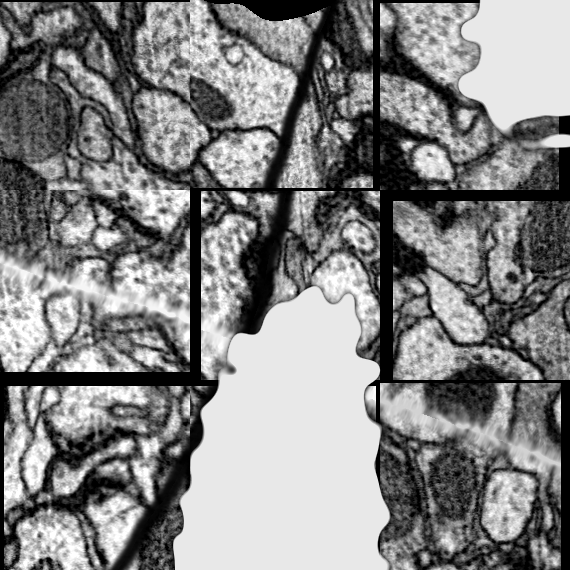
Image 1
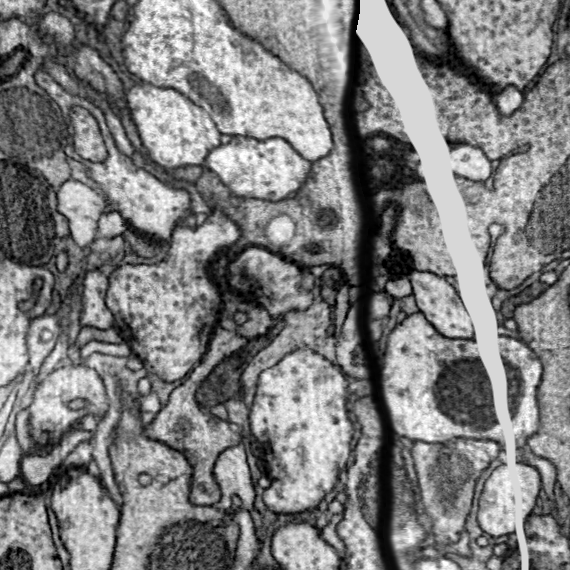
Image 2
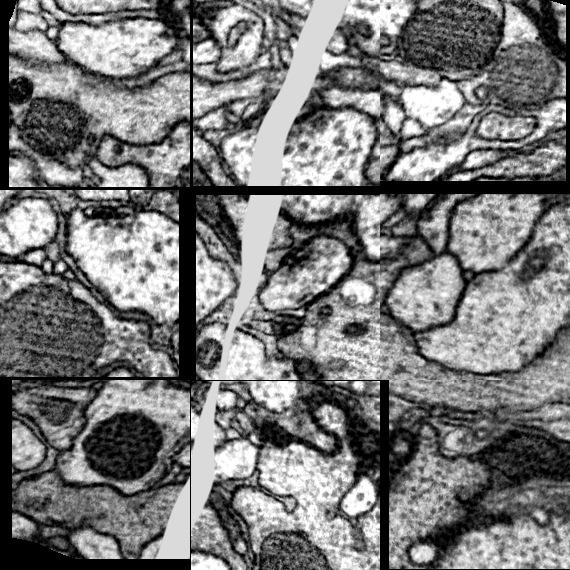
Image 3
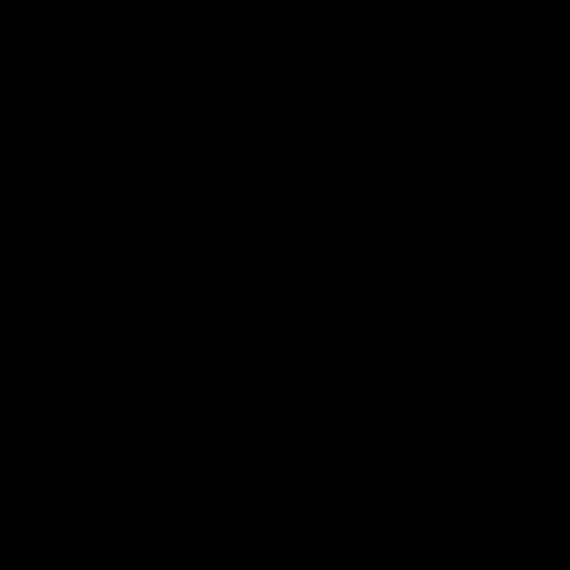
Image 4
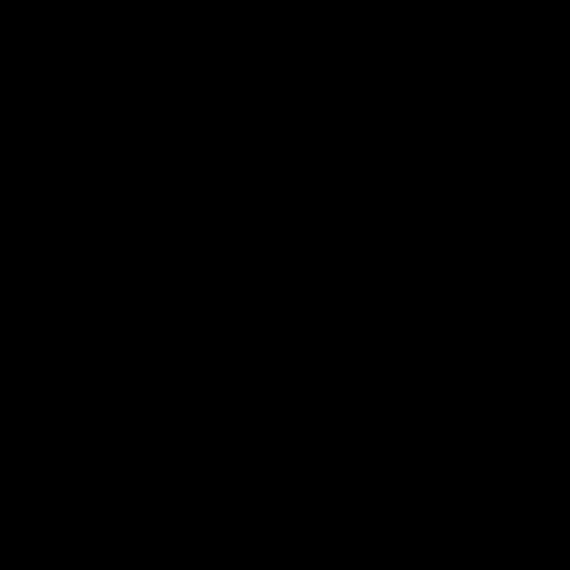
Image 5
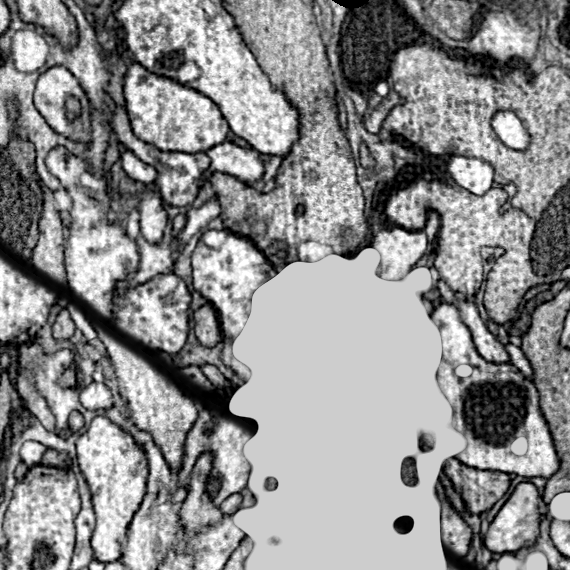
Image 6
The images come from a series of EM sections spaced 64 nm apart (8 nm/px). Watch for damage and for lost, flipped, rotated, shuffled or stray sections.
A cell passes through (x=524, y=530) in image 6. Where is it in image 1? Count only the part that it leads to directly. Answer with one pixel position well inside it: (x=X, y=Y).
(x=509, y=497)

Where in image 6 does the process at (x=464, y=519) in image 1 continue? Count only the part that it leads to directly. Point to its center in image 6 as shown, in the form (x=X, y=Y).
(x=482, y=490)

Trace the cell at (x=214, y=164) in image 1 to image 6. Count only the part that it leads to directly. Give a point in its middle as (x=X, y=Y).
(x=227, y=158)

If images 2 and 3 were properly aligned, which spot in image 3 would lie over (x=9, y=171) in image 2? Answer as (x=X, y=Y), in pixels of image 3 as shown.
(x=484, y=43)

